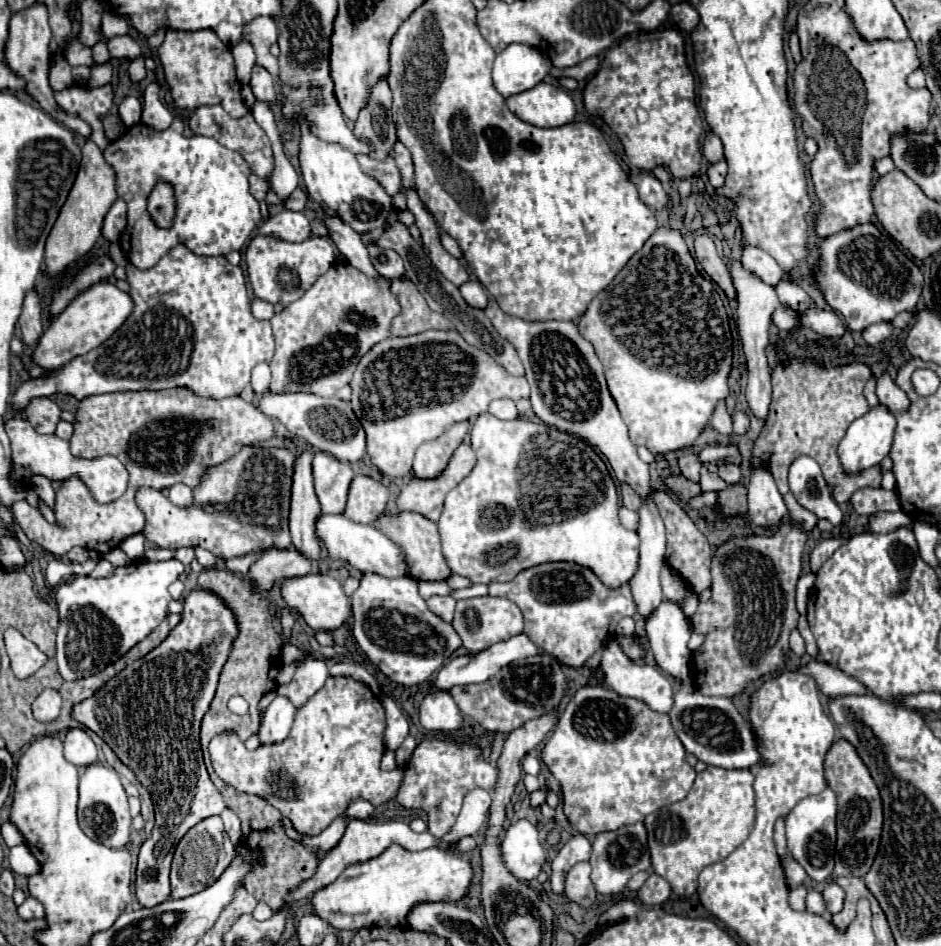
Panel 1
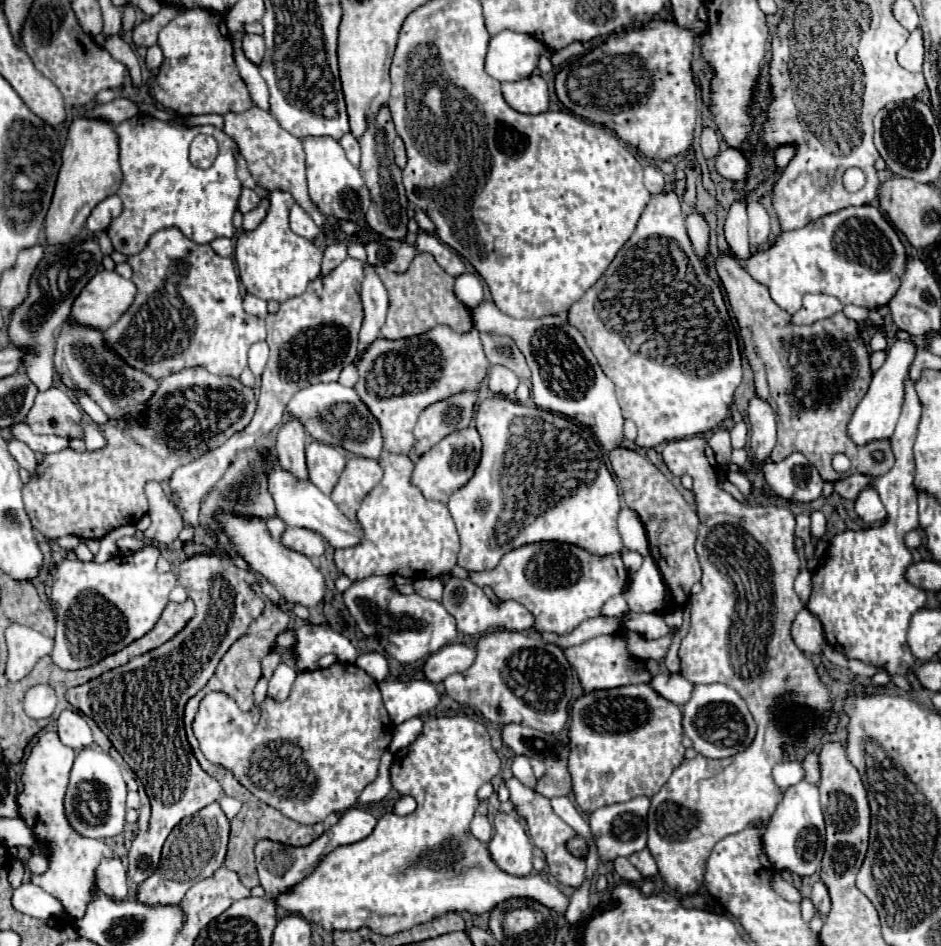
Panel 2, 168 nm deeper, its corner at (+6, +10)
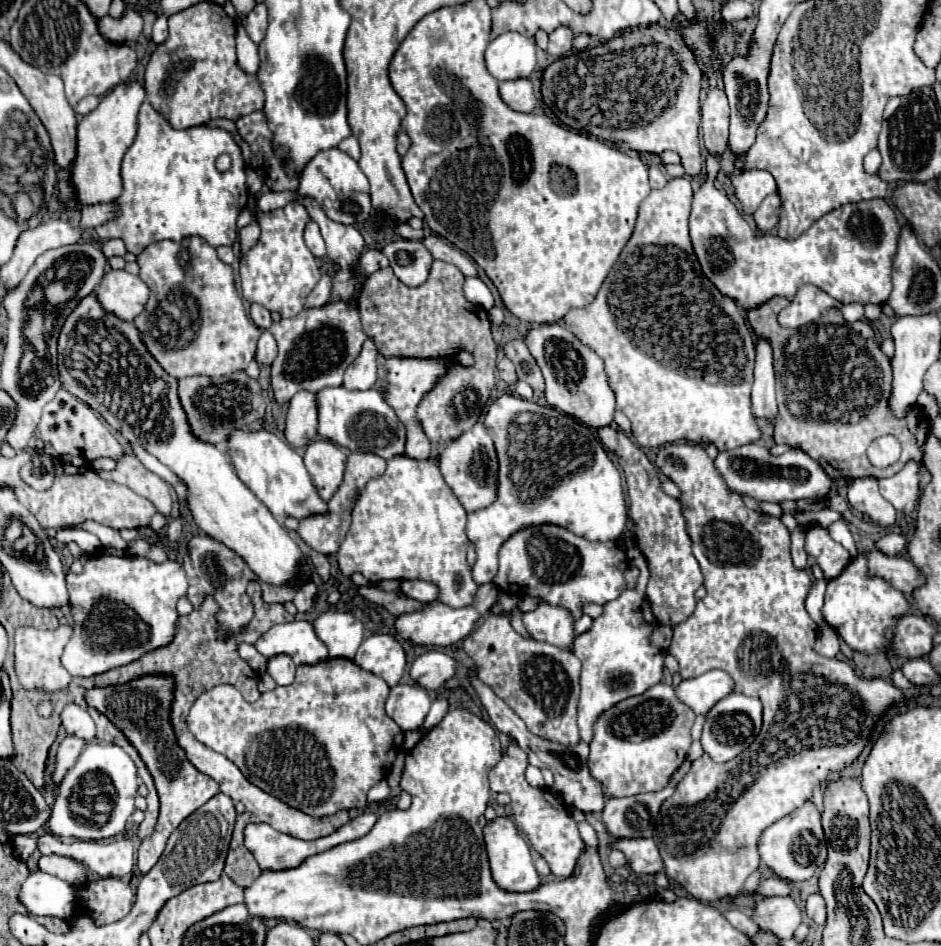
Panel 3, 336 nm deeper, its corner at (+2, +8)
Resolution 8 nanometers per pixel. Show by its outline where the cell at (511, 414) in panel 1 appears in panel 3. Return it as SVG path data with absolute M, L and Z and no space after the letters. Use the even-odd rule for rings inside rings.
M501 358L497 362L497 370L499 370L499 376L505 384L515 384L517 382L517 372L515 372L515 366L511 364L511 360L507 358Z

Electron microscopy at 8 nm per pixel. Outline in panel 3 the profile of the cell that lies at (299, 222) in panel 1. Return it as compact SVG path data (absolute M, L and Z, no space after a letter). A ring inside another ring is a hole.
M309 222L305 226L305 244L317 258L325 256L325 242L323 242L323 238L319 234L319 226L315 222Z

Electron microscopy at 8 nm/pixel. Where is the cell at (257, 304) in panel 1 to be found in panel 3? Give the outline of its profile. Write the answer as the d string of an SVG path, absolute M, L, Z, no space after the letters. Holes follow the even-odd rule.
M251 304L251 318L253 318L253 322L255 322L259 328L263 328L263 330L267 330L267 328L271 326L271 314L269 314L269 310L267 310L265 306L261 306L261 304Z

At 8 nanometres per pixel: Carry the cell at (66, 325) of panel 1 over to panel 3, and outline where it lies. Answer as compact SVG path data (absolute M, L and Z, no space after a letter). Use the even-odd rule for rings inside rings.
M109 270L95 288L95 296L105 312L115 314L125 322L133 322L145 308L149 288L139 276L127 274L125 270Z

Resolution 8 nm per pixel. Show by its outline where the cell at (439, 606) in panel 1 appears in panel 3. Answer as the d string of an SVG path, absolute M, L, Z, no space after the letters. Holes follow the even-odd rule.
M405 580L401 584L401 592L419 602L429 602L438 594L438 587L425 580Z

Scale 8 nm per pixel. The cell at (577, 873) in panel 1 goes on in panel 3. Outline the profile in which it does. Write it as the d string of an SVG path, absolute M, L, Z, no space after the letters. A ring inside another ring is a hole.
M513 742L505 756L501 758L501 762L489 772L489 784L491 790L503 790L511 796L511 804L513 804L513 818L517 822L517 826L521 828L521 832L531 840L531 846L547 860L551 874L557 878L567 878L571 876L575 862L581 854L581 850L585 848L579 830L577 830L577 822L569 816L565 804L561 800L557 800L547 788L533 788L527 784L523 772L527 768L527 756L523 756L523 750Z

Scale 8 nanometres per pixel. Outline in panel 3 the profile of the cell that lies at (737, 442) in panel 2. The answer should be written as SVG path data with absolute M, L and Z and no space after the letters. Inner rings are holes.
M745 444L733 450L719 452L715 458L715 468L723 474L727 480L727 486L737 494L753 496L755 500L767 500L767 502L787 502L787 500L799 500L799 498L815 498L825 496L831 486L831 478L819 468L811 456L807 456L803 450L789 450L781 456L771 456L767 448L757 444Z

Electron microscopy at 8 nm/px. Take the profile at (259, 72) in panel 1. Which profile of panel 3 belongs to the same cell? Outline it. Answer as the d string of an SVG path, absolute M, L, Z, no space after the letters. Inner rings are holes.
M257 4L245 18L245 30L249 34L249 38L255 42L255 44L261 44L263 38L265 38L265 32L267 32L267 8L265 4Z

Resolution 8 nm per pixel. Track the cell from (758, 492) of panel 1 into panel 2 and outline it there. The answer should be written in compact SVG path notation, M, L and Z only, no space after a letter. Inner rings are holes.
M759 396L749 400L749 422L751 422L751 454L755 464L769 458L775 446L775 412L771 404Z

